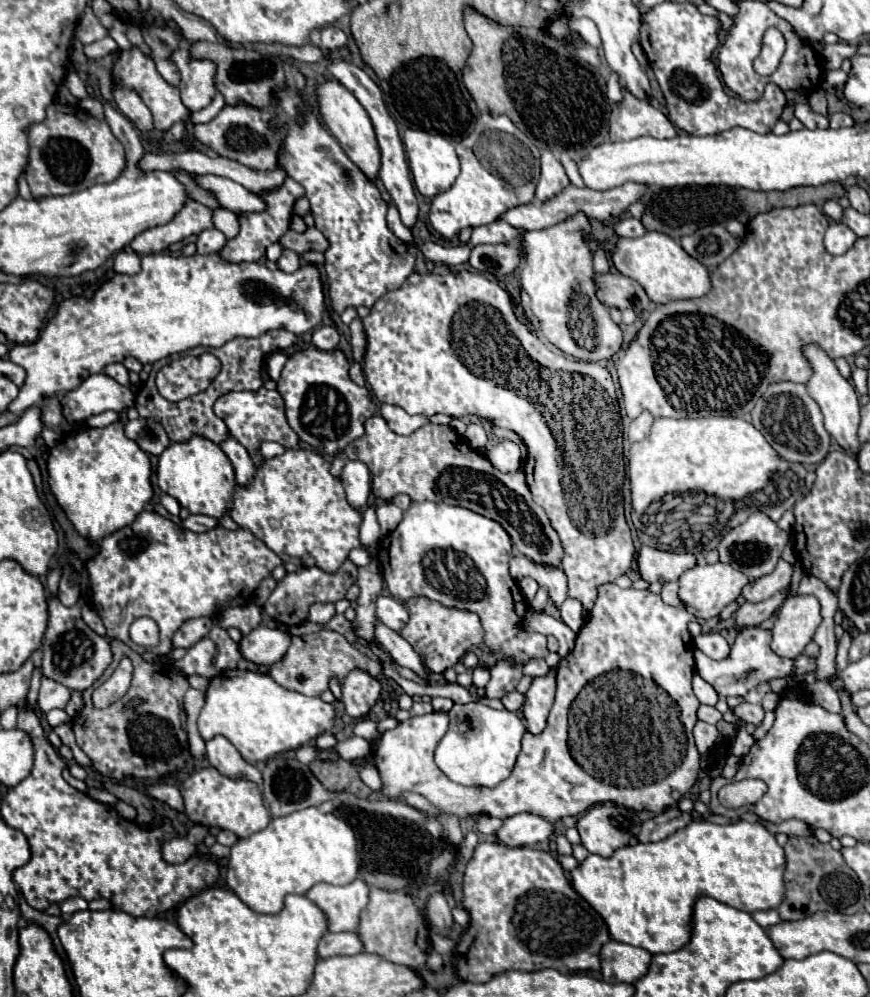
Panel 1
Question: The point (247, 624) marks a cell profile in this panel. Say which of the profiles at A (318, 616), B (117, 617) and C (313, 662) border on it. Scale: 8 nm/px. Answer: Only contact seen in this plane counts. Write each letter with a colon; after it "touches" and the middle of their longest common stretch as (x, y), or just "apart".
A: apart
B: touches (234, 606)
C: apart

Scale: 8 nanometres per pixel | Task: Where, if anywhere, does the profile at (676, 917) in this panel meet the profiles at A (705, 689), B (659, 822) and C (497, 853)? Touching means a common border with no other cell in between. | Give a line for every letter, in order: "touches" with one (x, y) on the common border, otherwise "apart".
A: apart
B: touches (666, 836)
C: touches (590, 904)

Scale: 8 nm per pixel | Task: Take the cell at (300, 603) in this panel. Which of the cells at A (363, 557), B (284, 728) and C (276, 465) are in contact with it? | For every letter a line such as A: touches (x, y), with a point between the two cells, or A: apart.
A: touches (352, 562)
B: apart
C: touches (323, 569)

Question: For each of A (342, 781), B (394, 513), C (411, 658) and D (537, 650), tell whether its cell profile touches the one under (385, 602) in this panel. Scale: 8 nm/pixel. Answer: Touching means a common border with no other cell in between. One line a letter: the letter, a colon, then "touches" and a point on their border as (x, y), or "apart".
A: apart
B: apart
C: touches (387, 625)
D: touches (395, 597)

